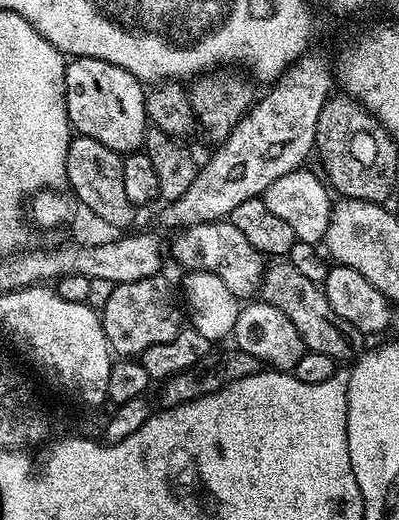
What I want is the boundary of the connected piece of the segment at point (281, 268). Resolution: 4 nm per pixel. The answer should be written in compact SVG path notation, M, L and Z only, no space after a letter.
M277 258L270 264L273 265L270 268L268 265L261 277L260 299L289 319L291 326L295 326L295 330L303 338L308 351L327 354L338 362L349 359L352 361L362 351L363 334L360 330L351 326L351 322L343 322L343 318L339 318L339 314L331 310L331 302L327 302L324 291L318 284L311 282L311 278L303 278L303 274L299 274L299 270L295 270L295 266L291 266L288 259Z

